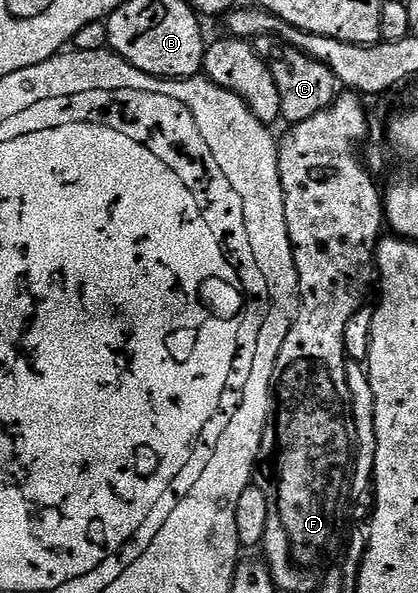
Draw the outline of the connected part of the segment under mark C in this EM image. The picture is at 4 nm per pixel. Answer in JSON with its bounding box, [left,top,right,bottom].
[254,36,338,125]

